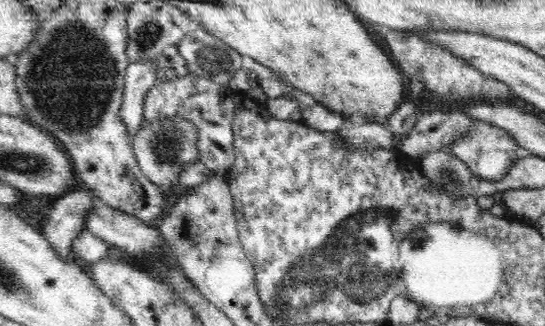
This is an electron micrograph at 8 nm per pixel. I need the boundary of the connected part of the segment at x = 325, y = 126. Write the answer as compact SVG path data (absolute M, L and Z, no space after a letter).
M293 88L292 96L301 101L301 106L303 107L301 121L306 126L322 132L338 132L346 124L348 118L344 117L342 113L324 107L318 101L314 101L312 95Z

